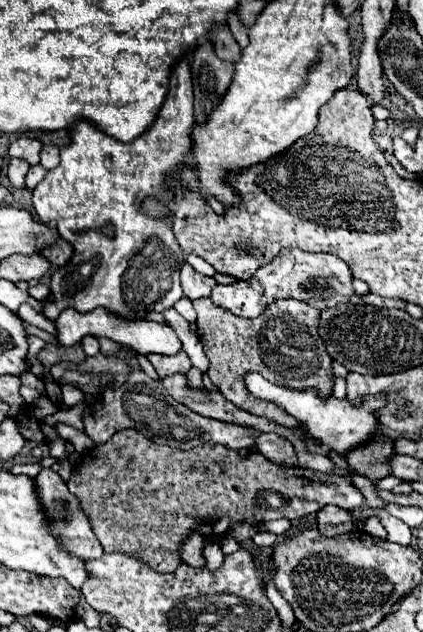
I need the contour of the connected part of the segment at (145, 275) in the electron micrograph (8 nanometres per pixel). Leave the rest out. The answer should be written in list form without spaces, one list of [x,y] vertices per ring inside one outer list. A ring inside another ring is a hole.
[[[183,59],[183,61],[179,61],[179,63],[173,67],[173,71],[171,71],[169,93],[167,93],[167,97],[165,97],[165,103],[163,103],[163,107],[161,107],[161,111],[159,111],[159,115],[157,115],[157,119],[155,119],[155,123],[153,123],[153,127],[149,127],[149,129],[147,129],[143,135],[139,135],[135,141],[131,141],[131,143],[121,143],[121,141],[117,141],[117,139],[105,137],[105,135],[99,133],[89,121],[77,121],[75,125],[71,125],[71,141],[73,141],[73,143],[61,149],[61,165],[55,167],[55,169],[51,169],[51,171],[47,173],[47,177],[33,189],[33,207],[35,207],[37,219],[39,219],[41,223],[57,221],[57,233],[59,233],[65,241],[69,241],[69,243],[73,245],[73,257],[67,261],[65,267],[55,269],[53,275],[51,275],[51,297],[53,297],[53,303],[51,303],[49,299],[43,299],[43,315],[45,315],[49,321],[55,321],[55,319],[59,317],[59,313],[61,313],[63,309],[69,309],[69,307],[75,309],[75,311],[79,311],[79,313],[89,313],[89,311],[97,309],[97,307],[103,307],[103,309],[107,309],[111,315],[117,315],[117,317],[121,317],[121,319],[145,319],[151,311],[163,313],[165,309],[173,307],[173,305],[183,297],[183,293],[181,293],[181,281],[179,281],[179,269],[181,269],[181,265],[185,263],[185,253],[183,253],[183,249],[179,247],[179,243],[175,241],[175,235],[173,235],[173,229],[171,229],[171,219],[169,219],[169,217],[153,219],[153,217],[149,217],[149,215],[145,215],[145,213],[141,211],[141,205],[143,205],[143,201],[145,201],[147,197],[153,197],[153,199],[157,199],[161,205],[165,205],[165,207],[169,207],[169,209],[173,207],[175,191],[177,191],[177,189],[171,187],[169,177],[177,177],[179,171],[181,171],[183,165],[185,165],[187,153],[189,153],[189,149],[191,149],[191,129],[193,129],[193,123],[195,123],[195,119],[193,119],[191,69],[189,69],[187,61]],[[107,225],[113,227],[113,233],[115,233],[113,237],[103,235],[103,229],[105,229]]]

